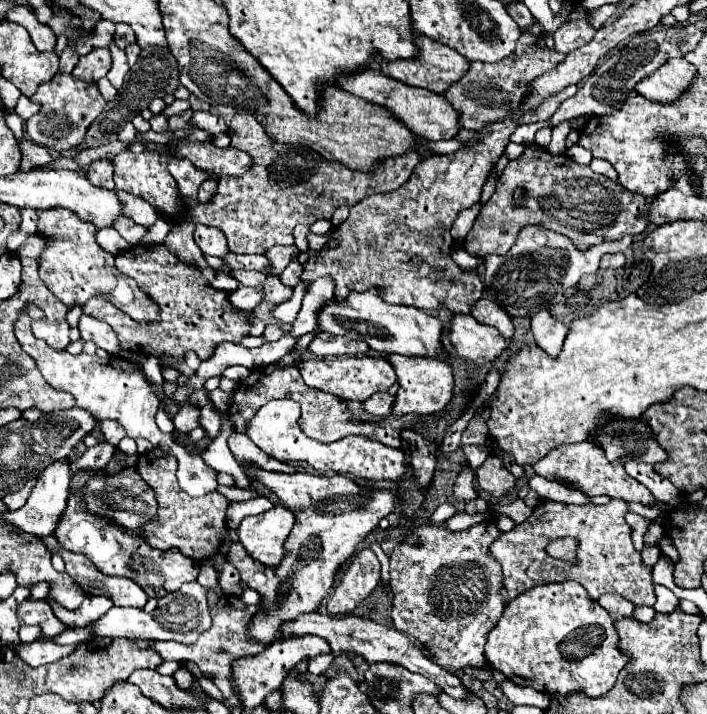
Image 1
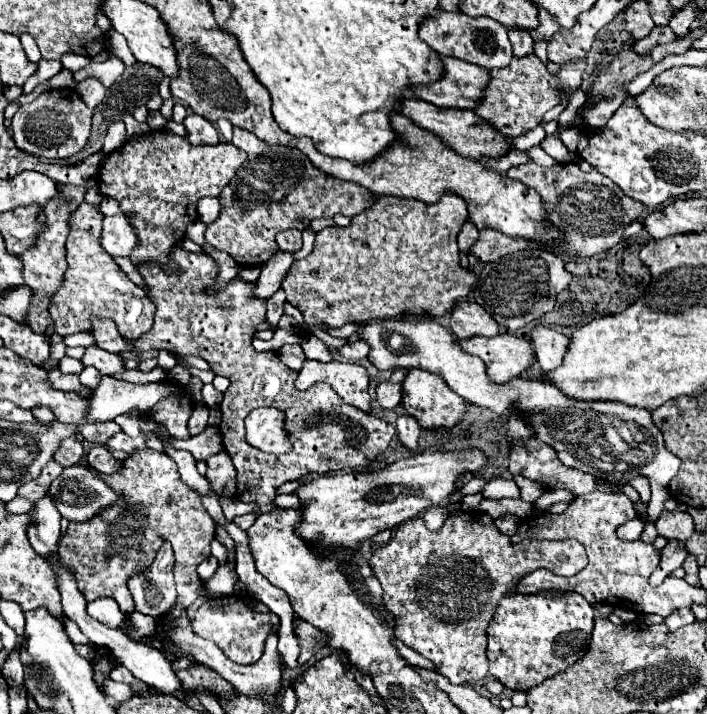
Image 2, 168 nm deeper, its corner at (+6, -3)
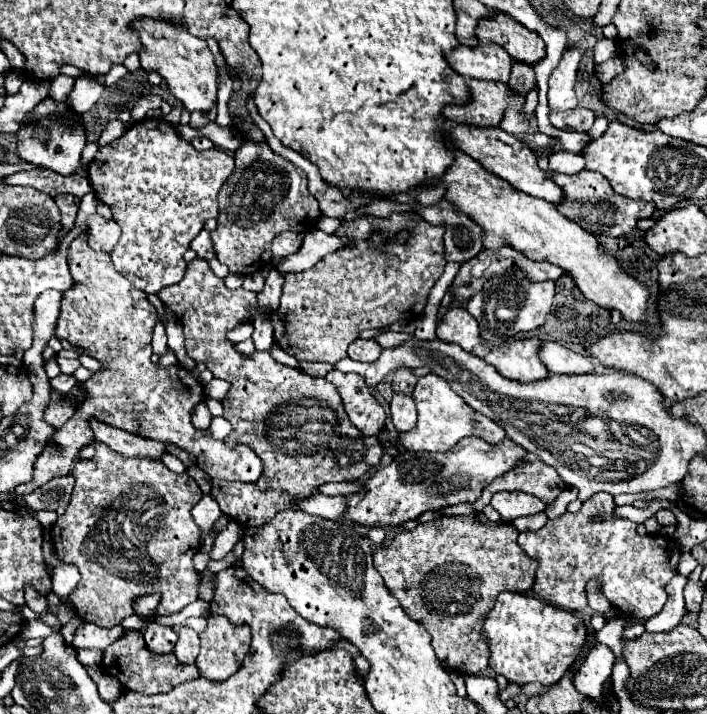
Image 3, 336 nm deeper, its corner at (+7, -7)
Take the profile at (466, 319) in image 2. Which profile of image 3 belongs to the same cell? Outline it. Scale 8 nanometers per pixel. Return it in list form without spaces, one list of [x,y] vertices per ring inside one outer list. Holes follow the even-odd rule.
[[[460,306],[450,308],[442,316],[436,334],[442,342],[458,344],[466,352],[472,352],[472,348],[480,344],[480,340],[478,340],[478,322],[466,312],[466,308],[460,308]]]

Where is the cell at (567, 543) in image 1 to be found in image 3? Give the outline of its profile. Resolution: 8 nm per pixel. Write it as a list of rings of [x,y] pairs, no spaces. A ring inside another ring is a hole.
[[[482,512],[470,516],[440,516],[432,522],[418,524],[414,530],[400,532],[388,546],[374,552],[374,568],[384,578],[390,594],[400,602],[402,610],[420,622],[432,636],[434,652],[440,660],[448,660],[450,670],[458,674],[480,674],[488,666],[488,640],[484,620],[494,608],[500,592],[530,592],[534,586],[536,564],[522,548],[518,548],[518,530],[512,522],[490,522]]]

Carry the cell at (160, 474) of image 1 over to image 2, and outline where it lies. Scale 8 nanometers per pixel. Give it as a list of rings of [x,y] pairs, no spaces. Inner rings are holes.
[[[149,448],[129,454],[121,470],[113,476],[103,474],[103,480],[127,496],[125,504],[107,508],[103,516],[97,516],[87,524],[71,522],[59,546],[59,566],[75,576],[79,590],[89,602],[101,596],[115,598],[121,612],[129,616],[135,607],[127,578],[137,570],[147,568],[163,542],[171,542],[177,560],[175,564],[179,564],[179,574],[175,574],[177,602],[191,606],[197,600],[195,592],[199,584],[203,584],[195,570],[211,556],[209,544],[215,538],[217,528],[215,520],[203,508],[199,494],[181,482],[175,462],[165,452]]]

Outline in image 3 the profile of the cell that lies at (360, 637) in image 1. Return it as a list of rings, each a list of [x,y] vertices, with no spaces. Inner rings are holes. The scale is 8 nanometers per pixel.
[[[210,614],[208,628],[200,634],[200,654],[194,664],[202,678],[222,682],[240,668],[248,648],[250,628],[234,626],[224,616]]]

